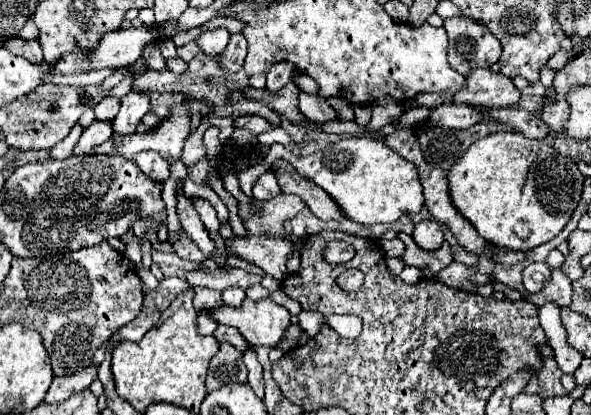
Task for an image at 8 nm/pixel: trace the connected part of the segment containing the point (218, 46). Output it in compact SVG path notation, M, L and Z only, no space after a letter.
M214 28L206 30L196 38L196 44L206 52L206 54L222 54L226 44L230 40L230 32L224 28Z

